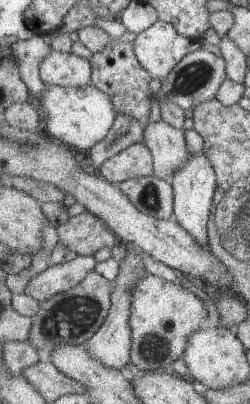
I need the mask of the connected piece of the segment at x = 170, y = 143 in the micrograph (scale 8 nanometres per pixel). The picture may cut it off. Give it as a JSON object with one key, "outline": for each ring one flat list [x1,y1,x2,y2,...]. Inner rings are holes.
{"outline":[[162,119,148,124,142,138,142,143,146,144,152,154,153,176,172,182,191,158,185,132,182,129,173,128]]}

